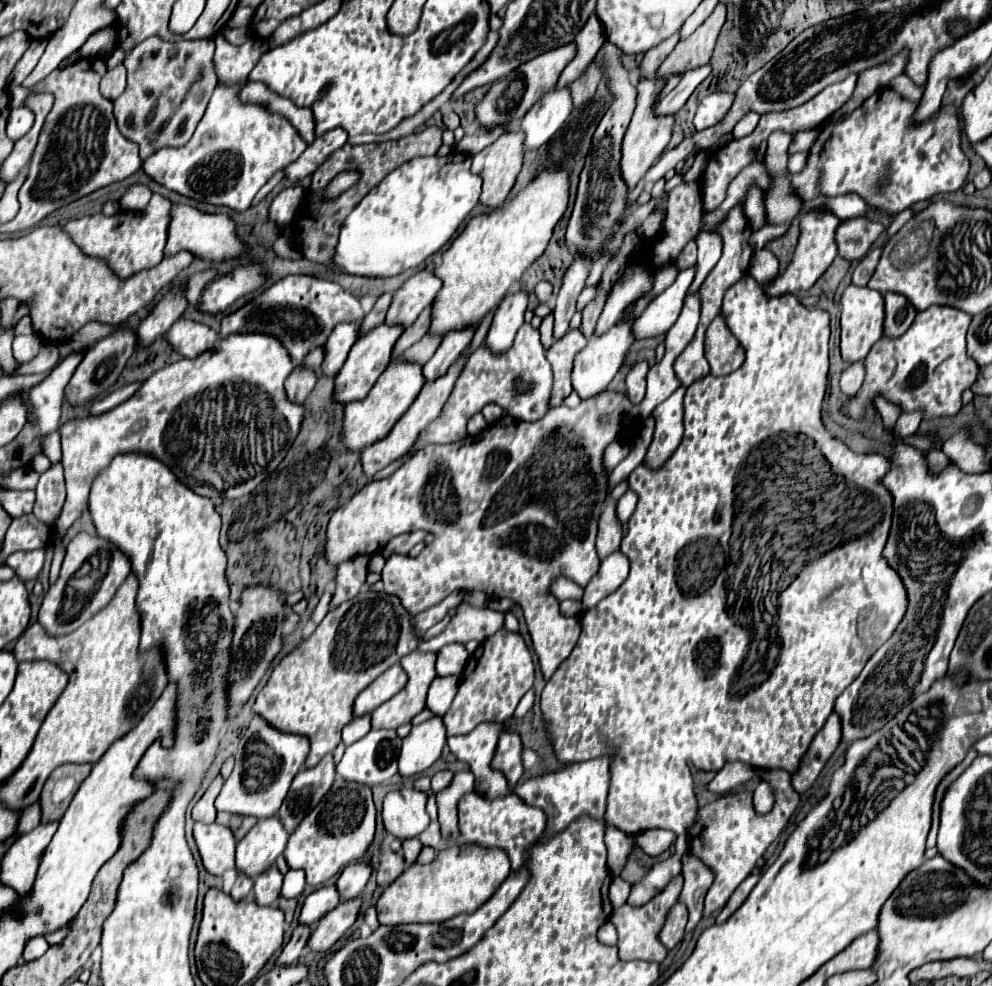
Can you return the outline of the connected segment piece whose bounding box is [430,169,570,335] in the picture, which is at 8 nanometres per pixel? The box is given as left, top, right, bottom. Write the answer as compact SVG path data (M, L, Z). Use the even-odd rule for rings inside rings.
M546 169L512 201L468 221L464 231L444 253L442 265L434 269L434 275L442 279L444 287L434 299L432 333L446 335L450 329L464 329L498 307L510 285L546 251L554 227L568 207L568 189L570 173L566 169Z

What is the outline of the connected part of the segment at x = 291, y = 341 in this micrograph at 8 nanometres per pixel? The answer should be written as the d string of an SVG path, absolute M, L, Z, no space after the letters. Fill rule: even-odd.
M290 275L276 281L264 293L254 297L248 305L222 319L220 337L228 337L236 331L260 331L274 335L288 349L292 361L298 365L312 349L326 343L334 325L340 321L362 321L364 311L360 301L342 291L338 283L314 279L308 275Z

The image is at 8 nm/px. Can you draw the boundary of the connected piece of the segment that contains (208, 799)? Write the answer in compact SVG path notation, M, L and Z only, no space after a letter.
M218 775L212 785L208 787L208 791L202 795L202 799L194 805L192 809L192 819L194 821L202 821L202 823L214 823L216 819L216 807L214 807L214 799L218 797L220 789L224 785L224 779Z

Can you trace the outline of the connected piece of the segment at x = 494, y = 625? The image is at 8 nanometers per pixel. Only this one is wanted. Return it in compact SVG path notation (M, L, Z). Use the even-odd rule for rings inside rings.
M460 601L456 607L456 615L448 623L448 627L440 633L440 637L428 639L420 643L420 651L438 653L444 645L450 643L468 643L468 641L484 641L494 635L504 623L504 615L492 609L478 609Z

